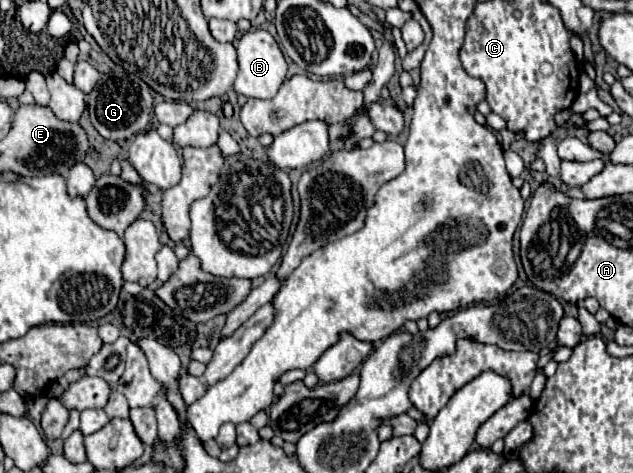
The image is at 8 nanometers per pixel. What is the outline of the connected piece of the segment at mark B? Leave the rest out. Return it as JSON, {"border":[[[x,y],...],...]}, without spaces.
{"border":[[[249,30],[239,38],[237,54],[239,54],[239,74],[233,86],[235,92],[247,98],[273,98],[287,74],[287,62],[275,38],[265,30]]]}

